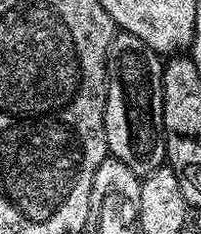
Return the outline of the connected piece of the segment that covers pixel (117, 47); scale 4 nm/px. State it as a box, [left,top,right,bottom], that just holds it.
[104,33,166,176]

